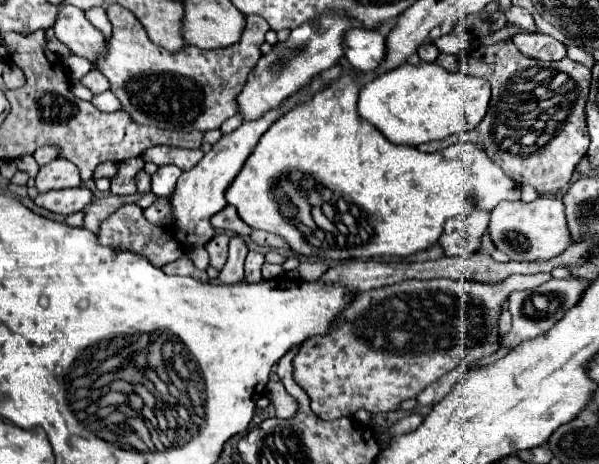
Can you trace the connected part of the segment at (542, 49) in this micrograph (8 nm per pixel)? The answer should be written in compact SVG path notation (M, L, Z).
M515 34L511 42L529 58L537 60L565 58L565 46L547 34Z

